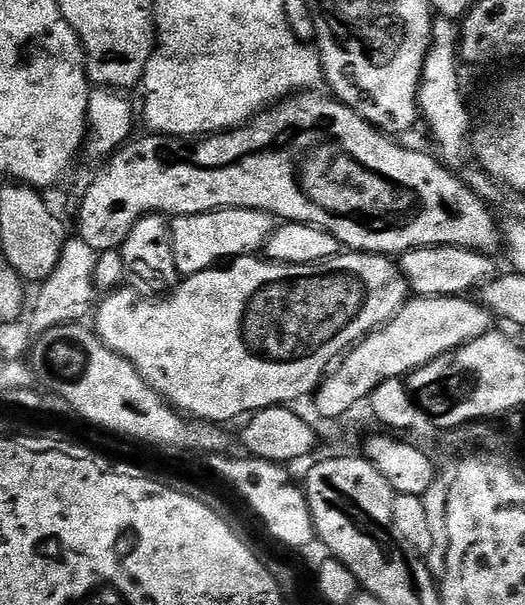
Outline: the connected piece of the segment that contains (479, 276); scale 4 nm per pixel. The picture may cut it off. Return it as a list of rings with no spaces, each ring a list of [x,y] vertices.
[[[412,248],[409,252],[400,253],[399,267],[409,282],[410,293],[414,297],[423,296],[465,296],[469,291],[479,290],[490,280],[497,279],[499,269],[492,255],[484,252],[472,252],[469,248]]]

